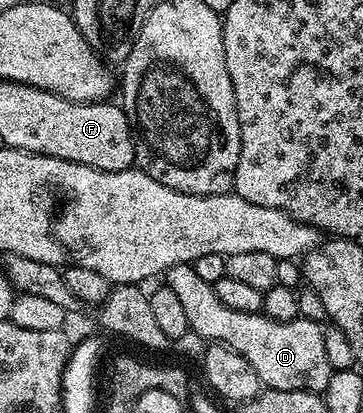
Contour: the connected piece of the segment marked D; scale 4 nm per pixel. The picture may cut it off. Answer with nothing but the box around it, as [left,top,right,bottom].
[164,263,332,392]

